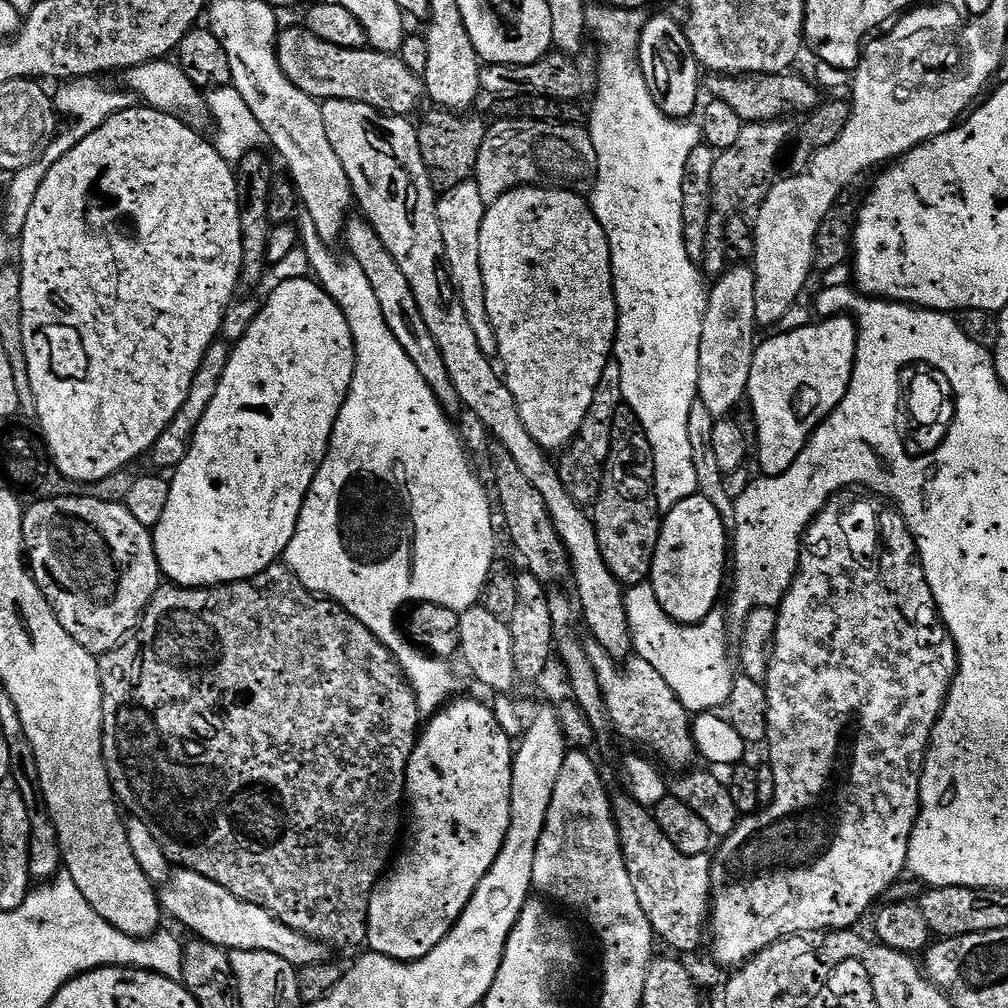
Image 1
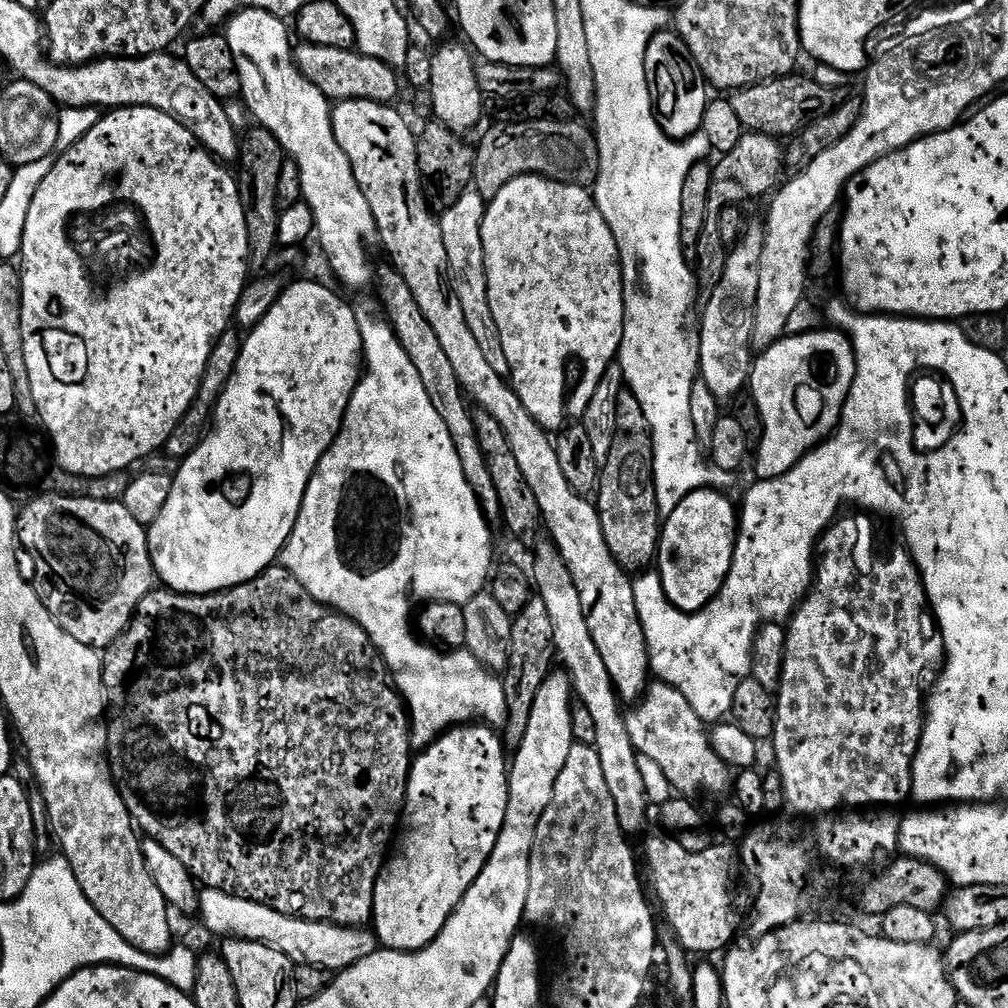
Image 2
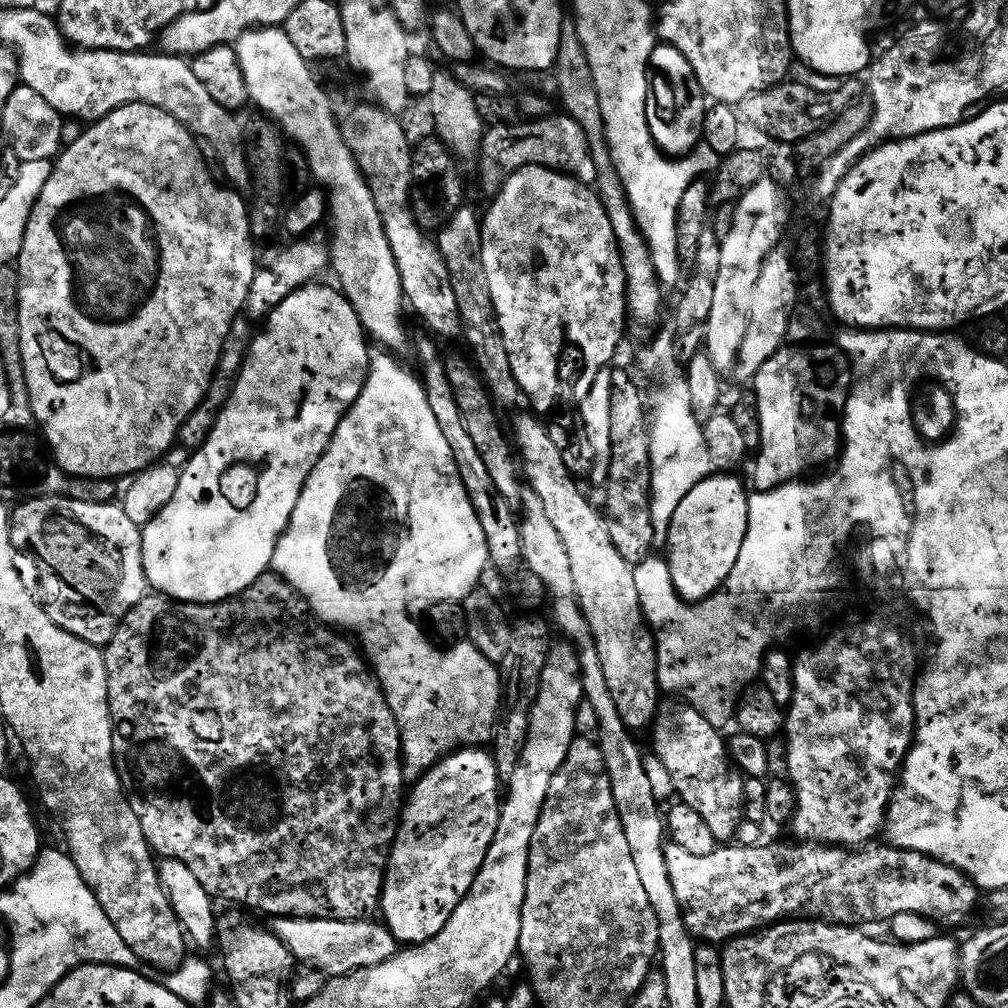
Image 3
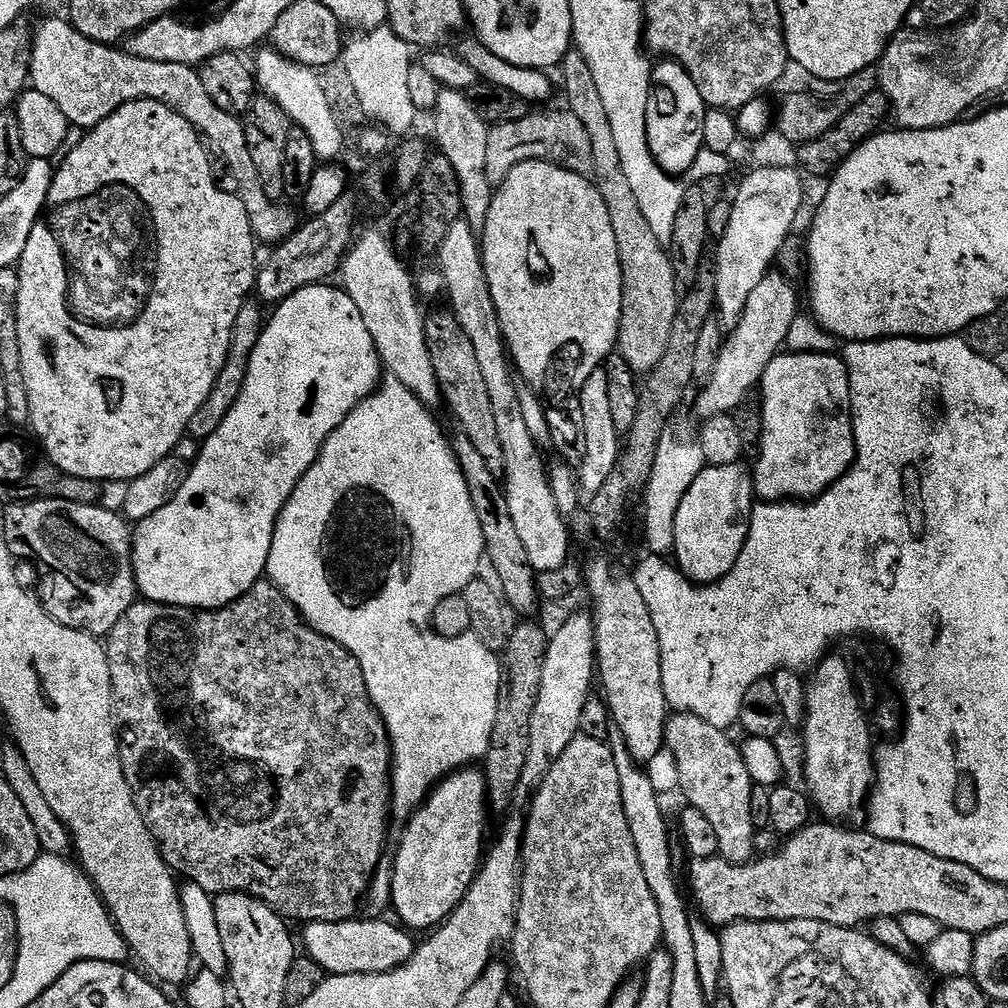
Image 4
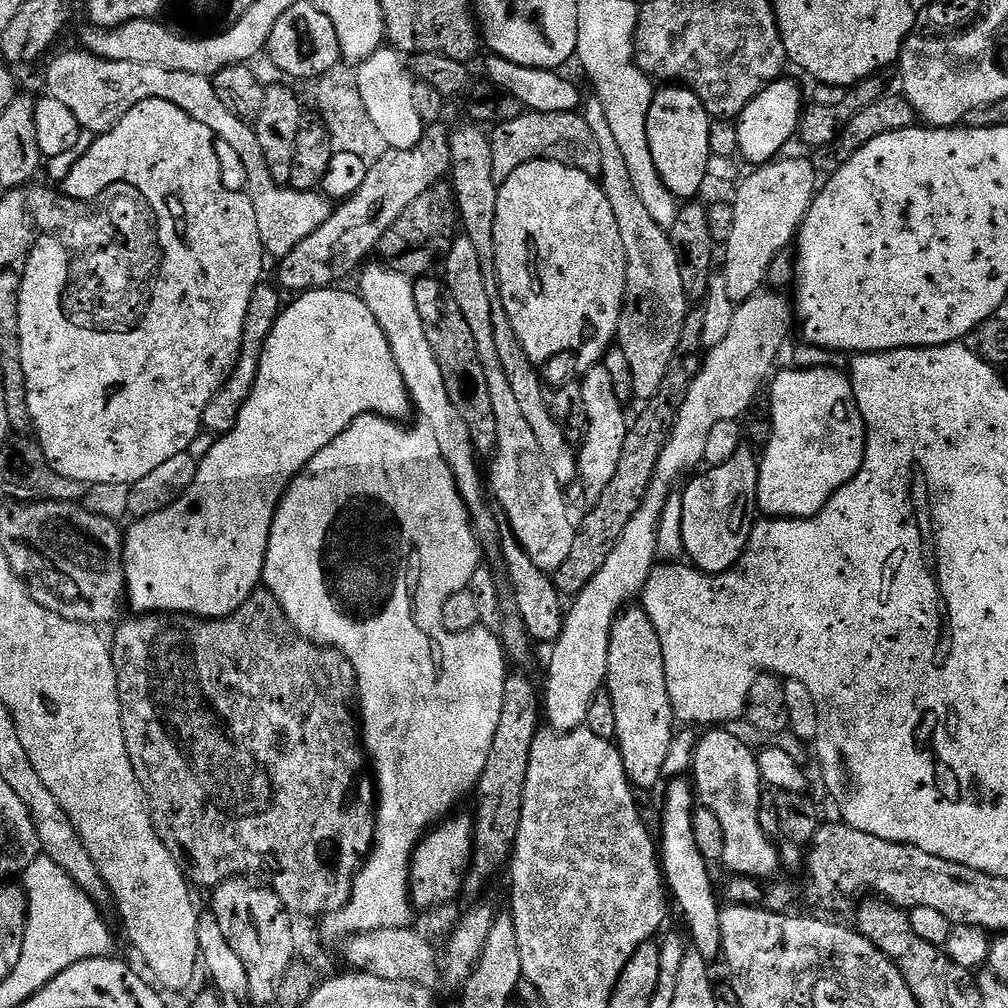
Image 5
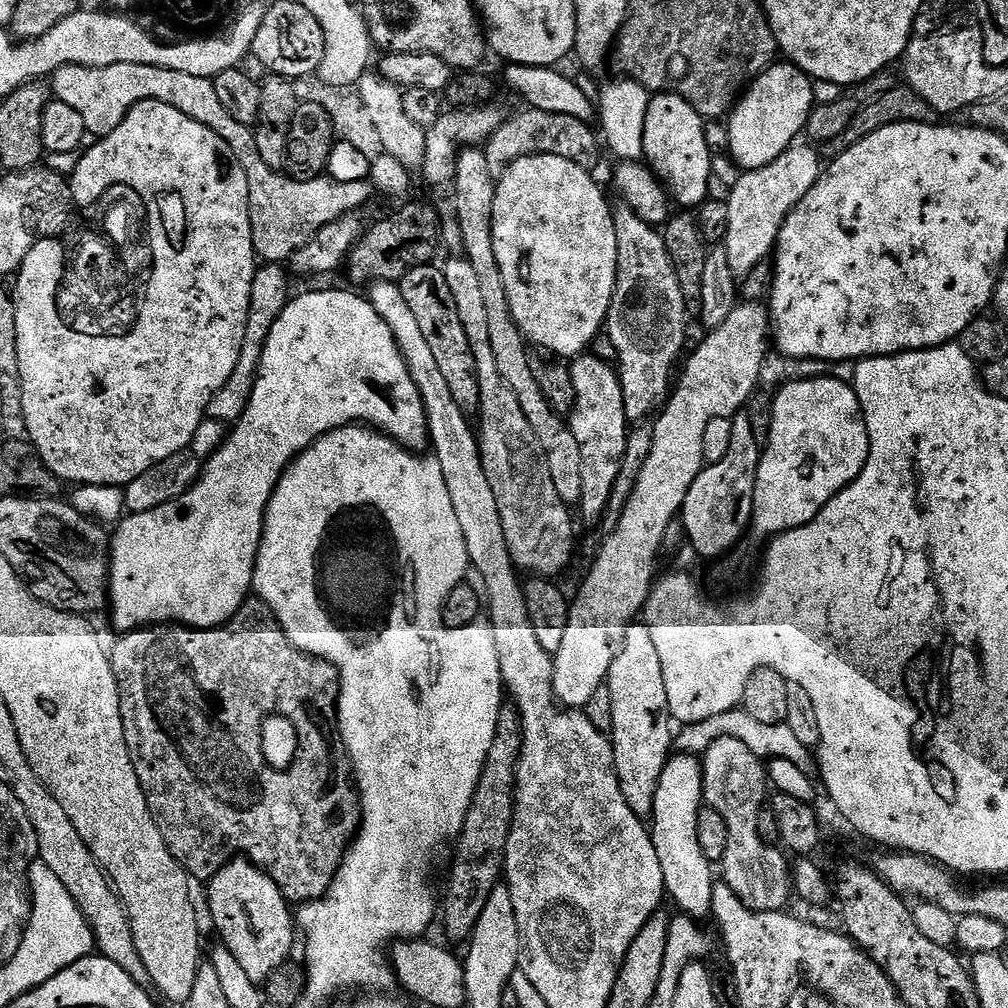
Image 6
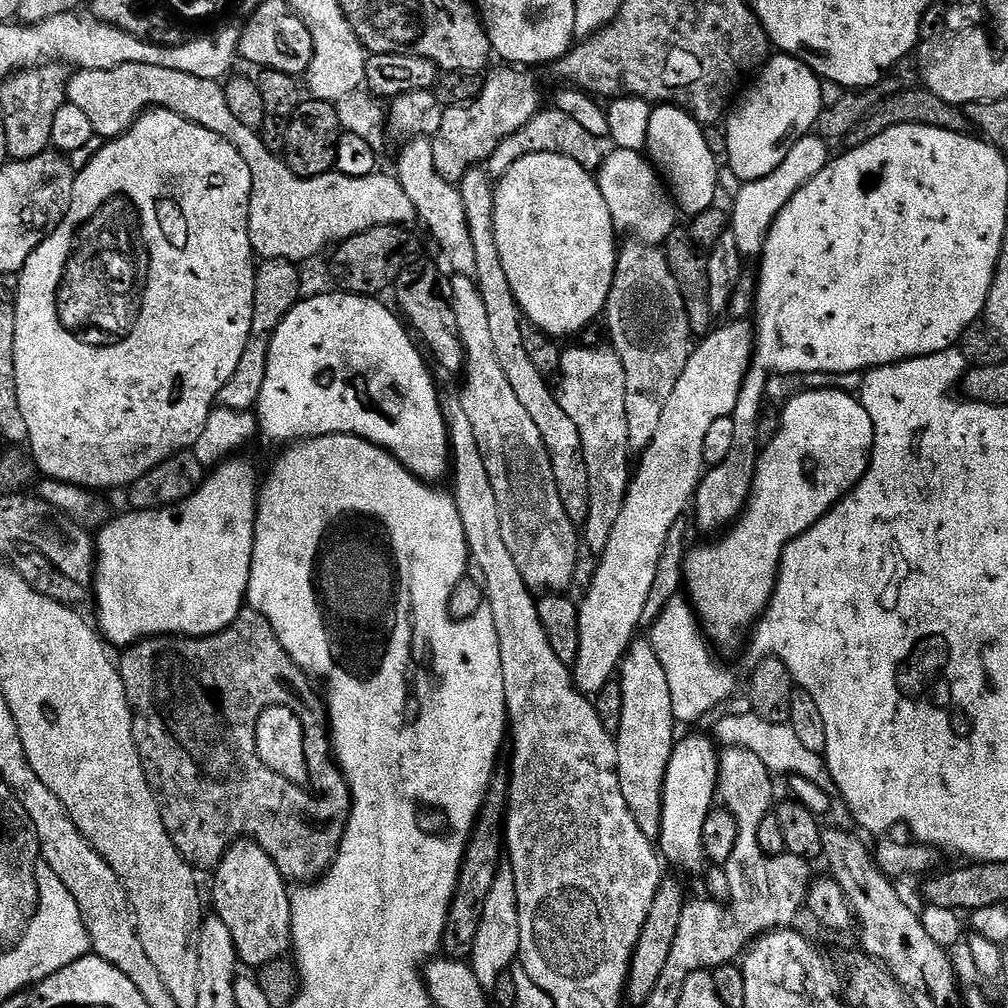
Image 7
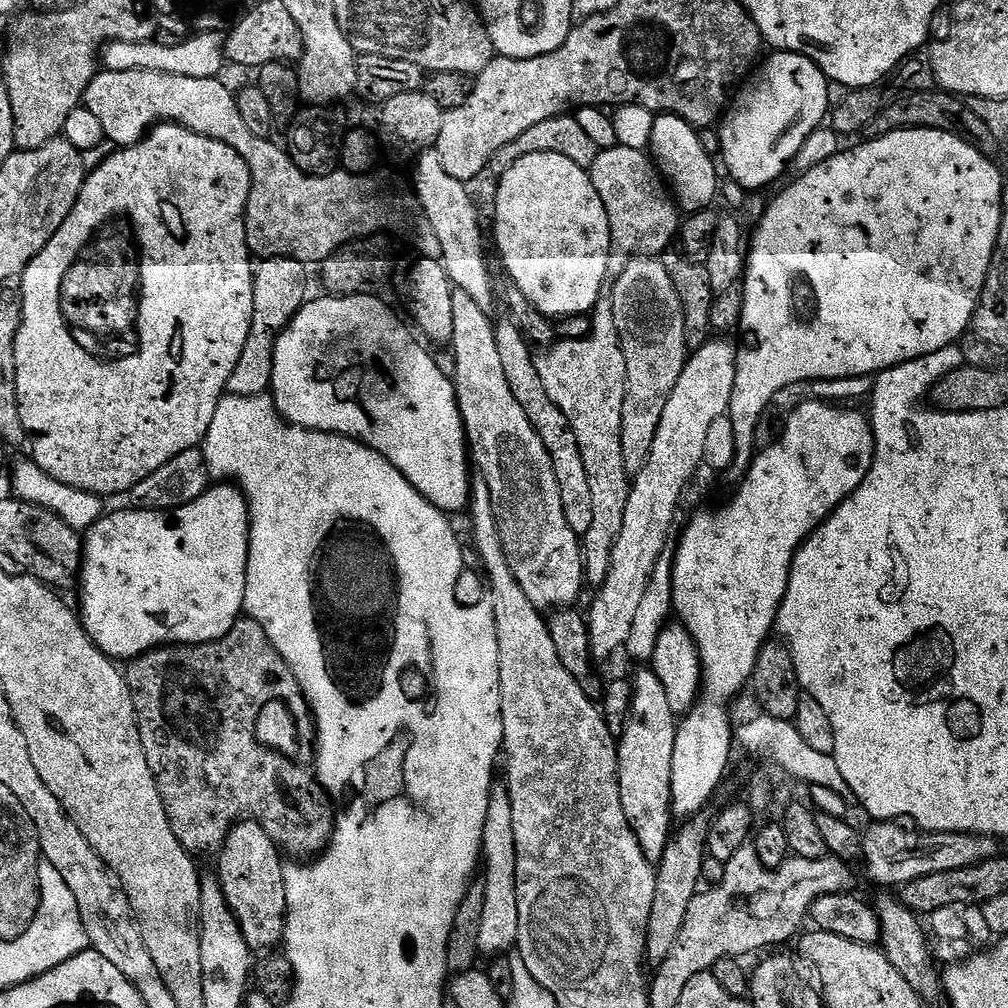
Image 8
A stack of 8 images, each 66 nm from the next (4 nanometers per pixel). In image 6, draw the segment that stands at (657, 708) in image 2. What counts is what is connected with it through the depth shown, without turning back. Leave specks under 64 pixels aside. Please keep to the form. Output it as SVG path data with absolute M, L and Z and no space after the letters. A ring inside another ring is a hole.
M718 738L718 742L704 752L702 763L705 805L722 814L728 831L722 861L723 883L729 884L750 910L778 912L787 909L788 899L794 896L794 872L789 857L779 847L764 842L758 834L759 812L765 807L770 792L765 761L756 756L750 746L738 742L738 738Z

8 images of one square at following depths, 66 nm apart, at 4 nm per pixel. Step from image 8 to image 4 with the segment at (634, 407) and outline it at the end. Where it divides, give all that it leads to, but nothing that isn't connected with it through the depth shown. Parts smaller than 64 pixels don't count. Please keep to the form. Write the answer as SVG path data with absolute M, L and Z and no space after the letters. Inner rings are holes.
M570 50L564 55L564 59L558 65L558 73L564 79L564 96L568 99L566 104L567 111L574 114L574 118L578 118L578 122L582 122L582 126L586 126L586 134L590 134L590 143L594 149L594 170L591 179L596 185L598 194L602 194L602 202L606 202L606 211L610 214L610 222L614 226L614 238L618 238L618 250L620 251L620 261L622 262L622 278L624 285L622 286L622 318L620 319L620 339L618 341L618 352L624 356L626 362L629 363L633 372L637 374L647 374L654 370L654 366L658 366L658 362L662 362L662 354L666 354L666 346L670 342L670 330L674 330L674 314L678 314L678 306L680 305L681 289L676 282L674 274L674 266L669 249L658 238L658 234L654 234L654 230L650 230L650 222L646 222L646 218L642 215L642 209L638 207L638 198L634 198L634 190L630 187L630 181L626 179L626 170L622 170L622 157L618 155L618 146L614 142L614 130L610 126L610 117L606 114L606 105L602 102L602 97L598 91L598 85L594 78L594 73L590 71L590 66L586 63L586 58L582 58L582 54L575 50Z

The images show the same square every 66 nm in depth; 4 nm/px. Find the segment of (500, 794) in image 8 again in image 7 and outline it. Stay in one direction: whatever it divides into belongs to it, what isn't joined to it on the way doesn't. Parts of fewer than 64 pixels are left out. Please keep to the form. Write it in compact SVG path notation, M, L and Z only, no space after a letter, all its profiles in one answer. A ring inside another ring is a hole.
M504 862L497 870L494 886L486 897L486 911L482 913L482 926L478 926L478 938L474 938L470 963L478 982L482 982L485 990L490 990L496 984L497 978L517 963L519 955L518 886L514 886L512 865Z

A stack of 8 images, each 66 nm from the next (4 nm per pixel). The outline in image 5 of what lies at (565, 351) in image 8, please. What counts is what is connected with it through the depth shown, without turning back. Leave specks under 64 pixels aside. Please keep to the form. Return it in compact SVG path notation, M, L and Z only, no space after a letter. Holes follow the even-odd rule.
M592 366L584 378L582 377L581 390L587 425L578 448L580 461L578 484L579 487L584 487L587 503L593 505L598 502L598 498L602 498L602 490L606 490L606 482L610 482L610 478L614 478L614 470L618 470L618 457L622 455L622 442L626 442L629 421L626 416L624 420L625 405L614 394L614 382L606 369Z

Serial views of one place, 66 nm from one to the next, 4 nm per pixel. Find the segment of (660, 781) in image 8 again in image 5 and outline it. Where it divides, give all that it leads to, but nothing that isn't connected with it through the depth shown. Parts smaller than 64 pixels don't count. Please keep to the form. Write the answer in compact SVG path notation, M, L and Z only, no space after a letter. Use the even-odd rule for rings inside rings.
M625 607L612 623L606 691L614 702L614 743L622 754L628 783L636 790L652 788L662 780L663 764L674 735L674 717L670 694L666 690L662 642L643 607Z

